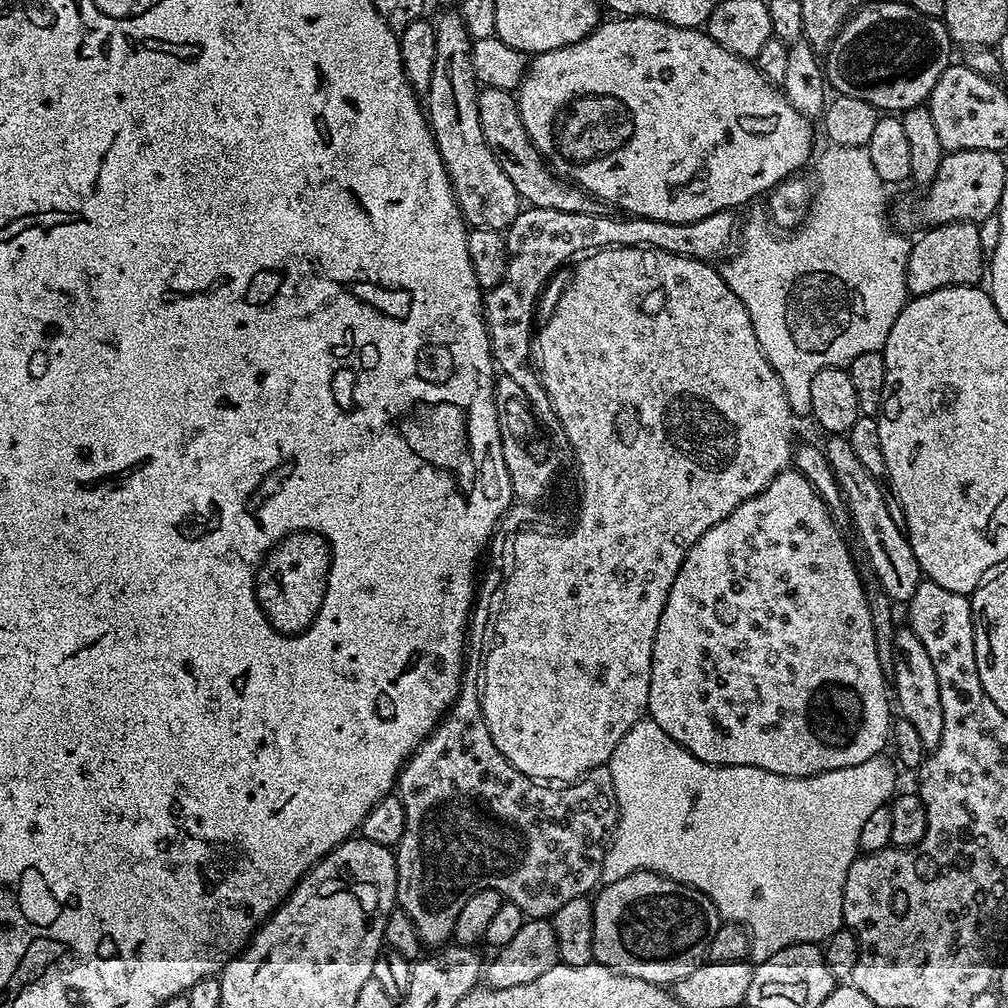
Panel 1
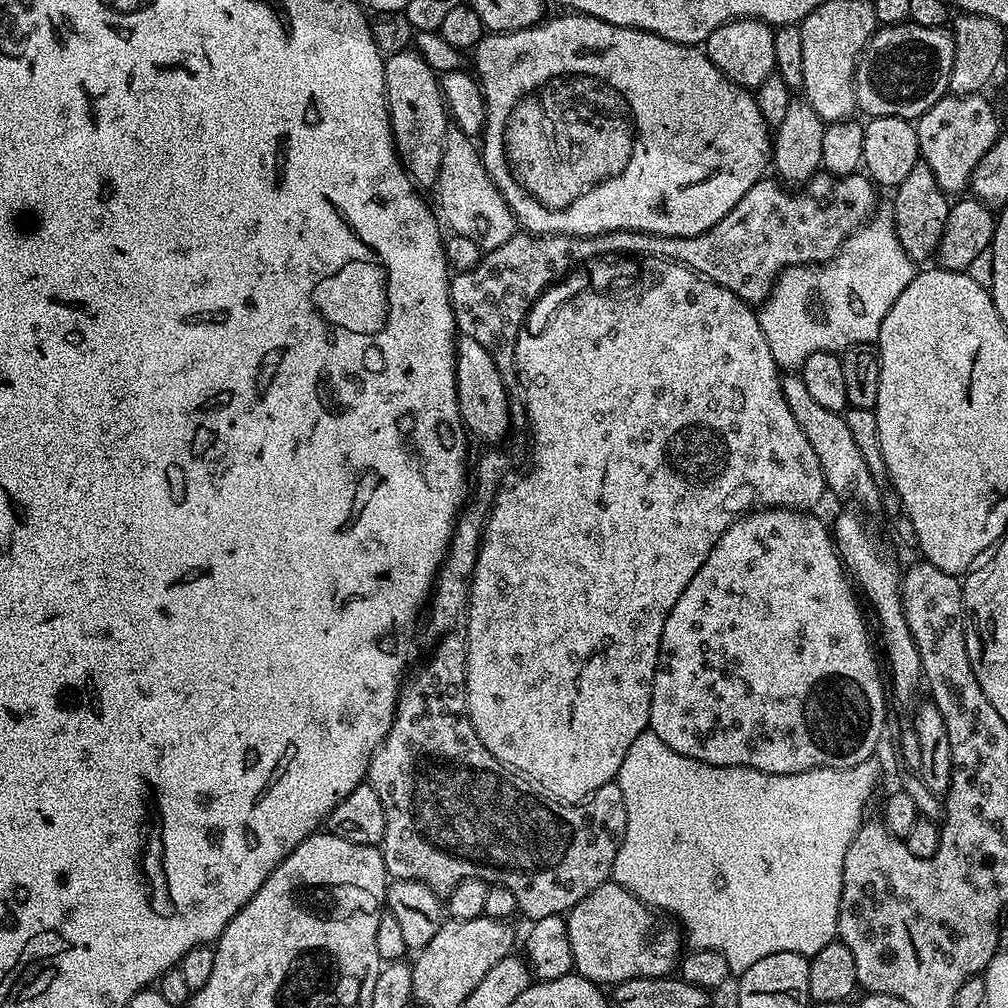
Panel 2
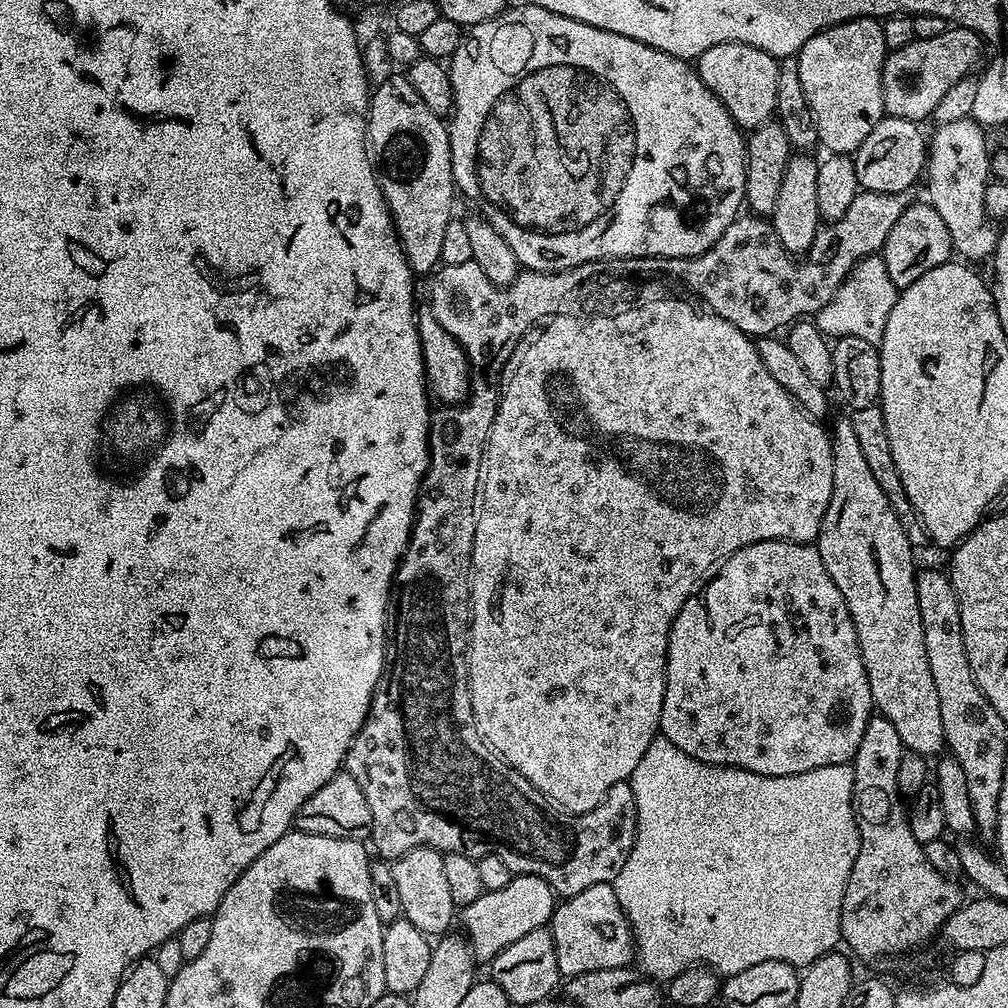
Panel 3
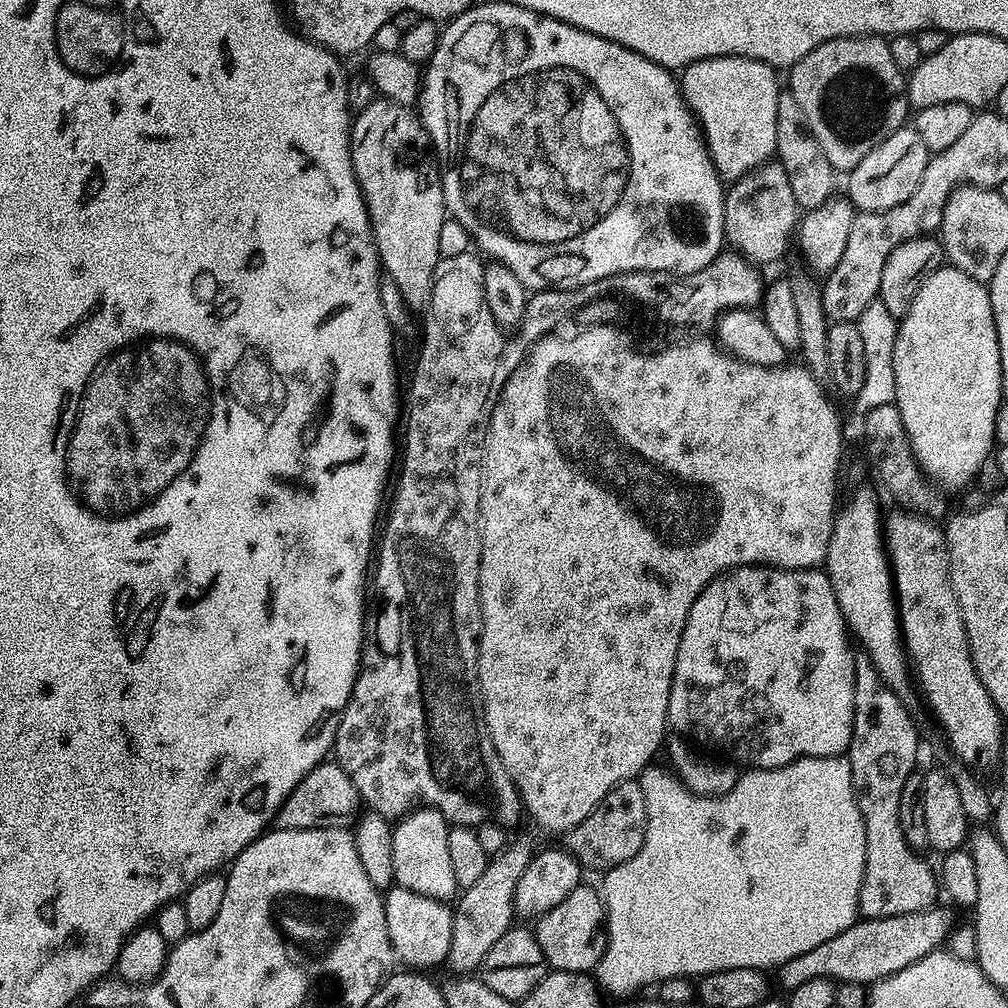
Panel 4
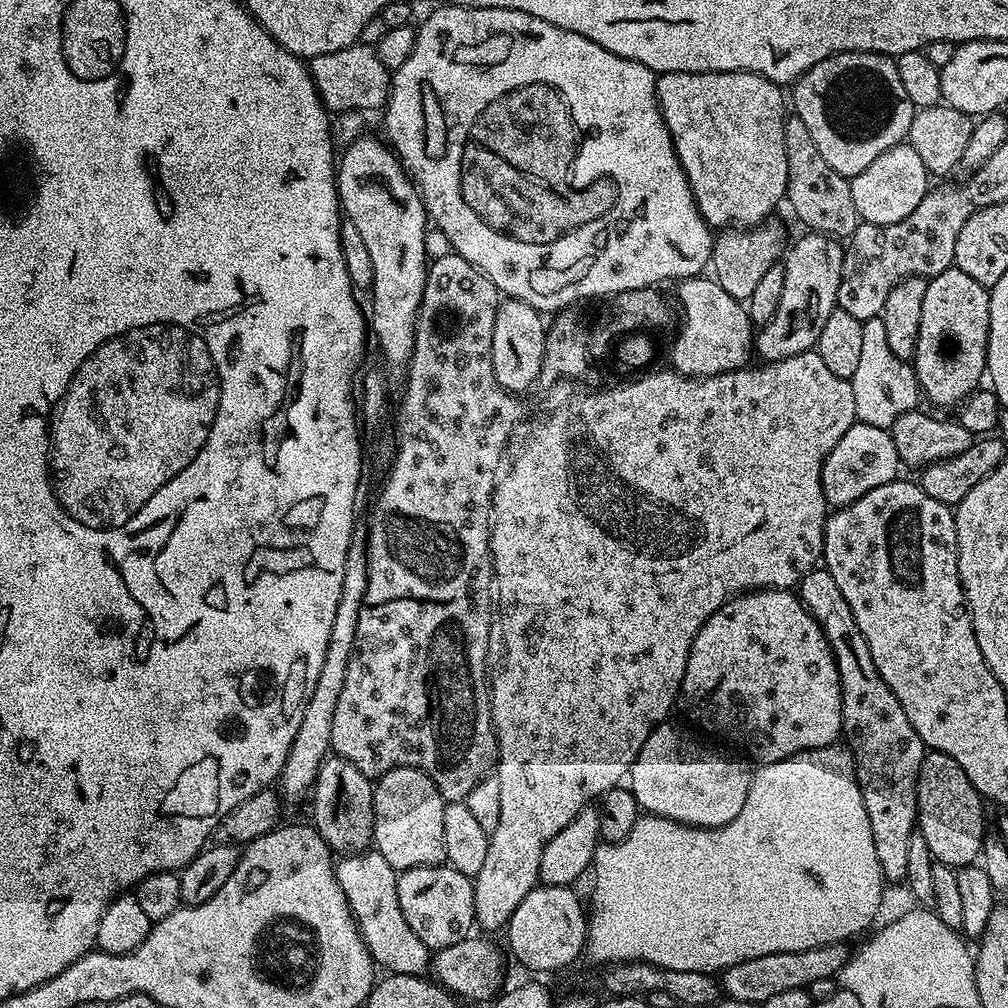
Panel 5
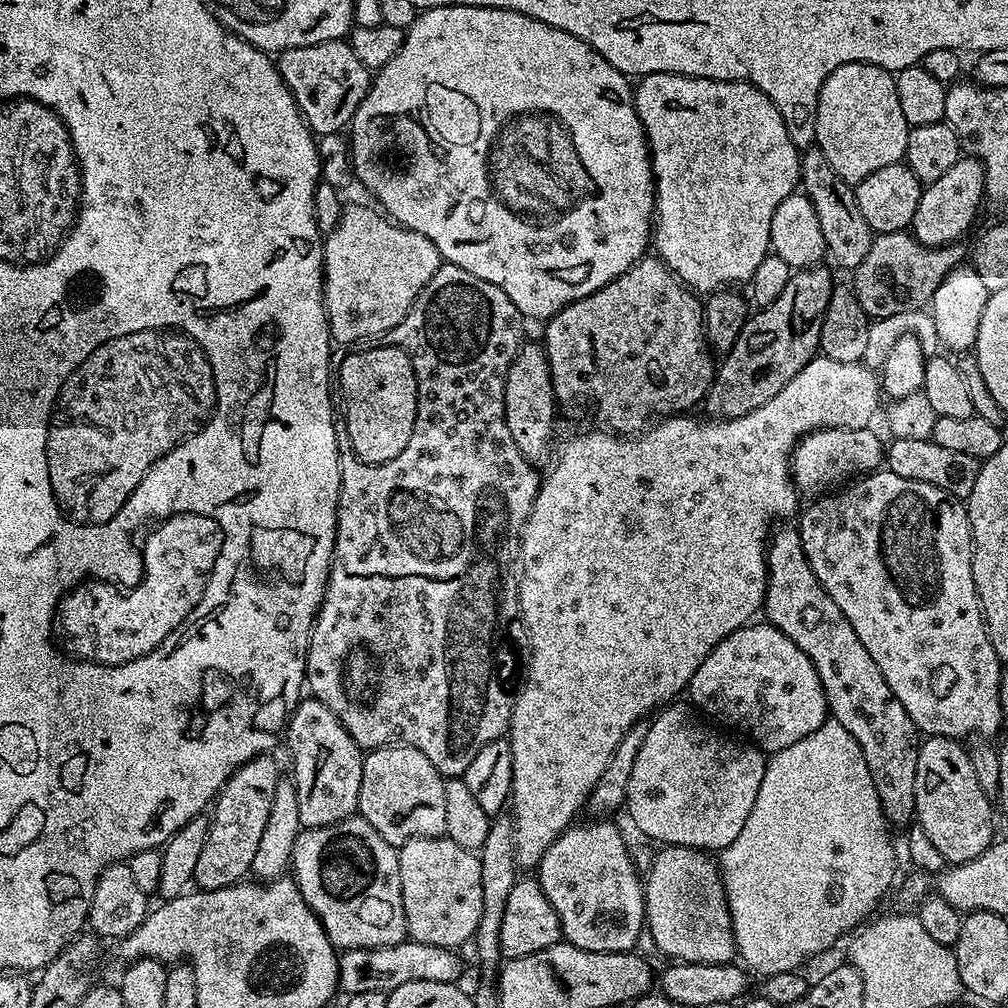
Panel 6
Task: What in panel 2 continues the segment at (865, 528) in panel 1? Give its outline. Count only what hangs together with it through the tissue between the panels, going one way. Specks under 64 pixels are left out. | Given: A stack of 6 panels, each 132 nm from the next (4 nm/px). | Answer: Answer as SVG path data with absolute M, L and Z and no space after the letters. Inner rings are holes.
M788 374L780 381L782 394L786 398L786 406L790 406L790 414L794 414L794 422L802 426L806 439L818 454L818 462L822 462L822 474L827 491L832 492L840 500L853 500L861 509L879 509L882 504L882 495L877 477L872 475L870 466L862 458L854 438L846 426L843 415L834 410L826 410L806 390L806 382L802 382L799 374Z

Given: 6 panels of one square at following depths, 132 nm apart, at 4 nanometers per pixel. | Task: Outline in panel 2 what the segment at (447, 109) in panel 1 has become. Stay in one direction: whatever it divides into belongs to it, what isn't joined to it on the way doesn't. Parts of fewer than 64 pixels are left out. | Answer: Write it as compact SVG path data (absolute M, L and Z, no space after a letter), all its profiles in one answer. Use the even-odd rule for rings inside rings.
M449 130L442 150L442 166L438 166L438 178L434 185L434 193L436 192L436 200L440 203L438 212L443 223L447 227L449 224L455 235L470 238L470 242L474 242L474 246L478 246L481 253L493 252L495 248L502 246L502 242L510 242L510 238L518 231L518 225L515 216L512 215L511 206L504 201L501 185L499 183L496 185L492 181L494 179L493 173L486 170L481 149L477 145L475 148L472 144L475 144L473 137L467 136L465 132Z

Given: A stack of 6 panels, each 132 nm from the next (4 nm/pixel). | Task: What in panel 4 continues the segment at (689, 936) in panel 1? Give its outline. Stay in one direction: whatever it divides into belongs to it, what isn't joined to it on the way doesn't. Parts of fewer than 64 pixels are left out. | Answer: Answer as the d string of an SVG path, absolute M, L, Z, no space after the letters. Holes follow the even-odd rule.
M573 886L566 898L562 898L562 902L558 902L558 906L554 906L554 910L536 924L534 935L549 973L583 976L595 973L608 945L608 930L604 926L599 891L592 886Z

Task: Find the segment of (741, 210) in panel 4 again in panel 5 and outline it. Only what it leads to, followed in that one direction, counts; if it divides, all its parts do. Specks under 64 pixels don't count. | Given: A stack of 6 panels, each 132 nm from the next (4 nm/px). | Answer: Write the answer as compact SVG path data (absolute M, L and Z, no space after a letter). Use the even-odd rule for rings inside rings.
M768 218L761 223L753 224L751 228L732 226L721 231L713 239L710 272L718 286L722 286L726 294L730 294L730 298L747 302L750 294L754 294L758 287L758 281L765 276L766 270L770 270L770 266L777 264L783 257L786 251L784 228L774 219L776 218Z

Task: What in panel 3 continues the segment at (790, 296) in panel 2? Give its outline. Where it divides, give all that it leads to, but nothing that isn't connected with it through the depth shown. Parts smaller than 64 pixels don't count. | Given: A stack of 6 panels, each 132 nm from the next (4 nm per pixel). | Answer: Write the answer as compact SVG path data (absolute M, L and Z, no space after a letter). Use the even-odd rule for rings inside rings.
M877 254L867 256L865 260L859 260L852 268L852 272L842 282L842 286L830 298L826 306L822 306L820 312L815 313L814 319L818 327L824 331L829 338L839 338L841 336L853 336L854 338L866 338L866 342L880 345L886 330L886 318L890 318L890 310L894 310L894 302L898 295L898 289L894 282L890 282L890 273L886 270L886 262L883 255Z

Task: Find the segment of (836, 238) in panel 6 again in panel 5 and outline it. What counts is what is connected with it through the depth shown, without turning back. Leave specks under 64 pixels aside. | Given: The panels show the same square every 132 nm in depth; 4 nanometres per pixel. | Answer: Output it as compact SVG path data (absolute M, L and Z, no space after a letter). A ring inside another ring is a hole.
M795 114L784 121L786 138L786 162L788 163L788 191L786 204L805 225L805 229L820 232L833 238L850 238L862 222L858 210L854 210L854 194L850 194L849 177L833 172L826 166L826 158L818 150L806 122Z

